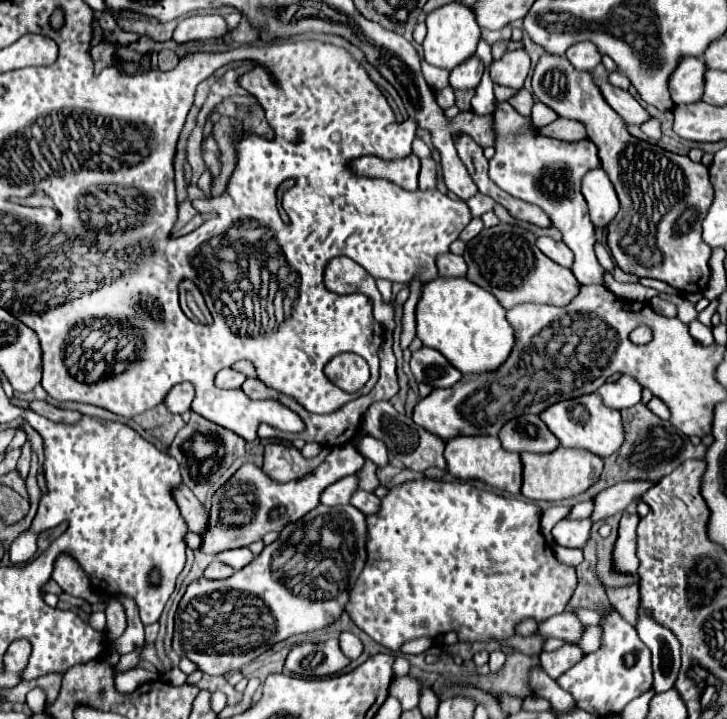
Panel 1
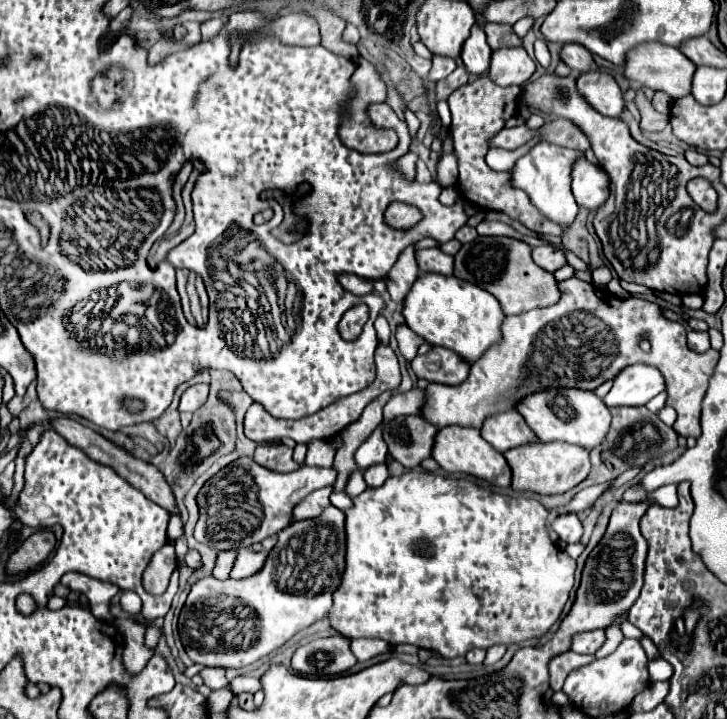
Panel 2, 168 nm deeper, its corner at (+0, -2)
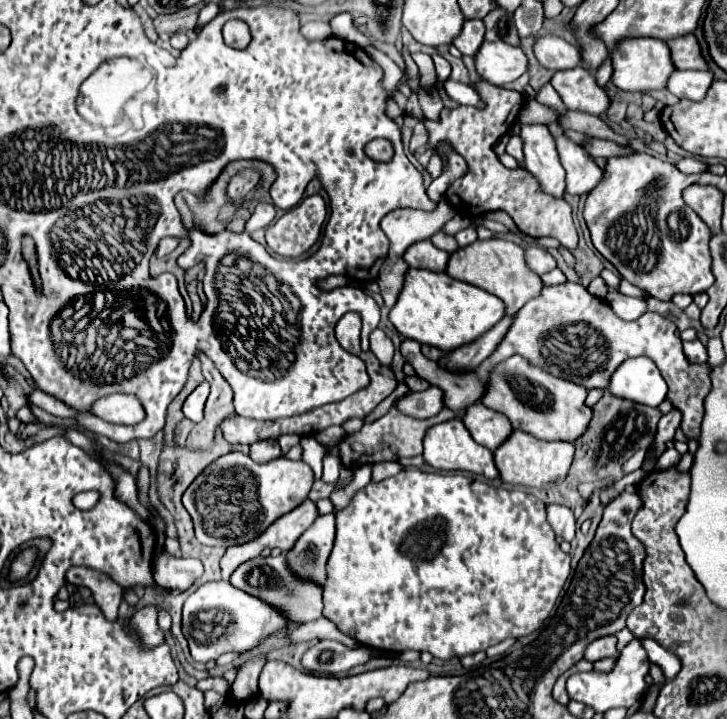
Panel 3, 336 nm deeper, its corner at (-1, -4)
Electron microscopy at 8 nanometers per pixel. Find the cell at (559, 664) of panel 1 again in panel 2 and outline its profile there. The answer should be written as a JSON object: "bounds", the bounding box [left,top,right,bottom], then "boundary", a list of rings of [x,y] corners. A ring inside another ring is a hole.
{"bounds":[549,651,595,692],"boundary":[[[573,651],[553,657],[553,661],[549,663],[551,689],[554,692],[562,690],[567,675],[577,667],[591,663],[593,659],[595,659],[595,655],[577,655]]]}

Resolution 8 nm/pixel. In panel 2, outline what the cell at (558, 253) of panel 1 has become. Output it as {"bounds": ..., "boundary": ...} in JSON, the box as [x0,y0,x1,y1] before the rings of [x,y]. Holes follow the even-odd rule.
{"bounds":[533,247,567,271],"boundary":[[[535,247],[533,249],[533,261],[545,269],[545,271],[557,271],[561,269],[567,261],[565,261],[565,255],[553,247]]]}

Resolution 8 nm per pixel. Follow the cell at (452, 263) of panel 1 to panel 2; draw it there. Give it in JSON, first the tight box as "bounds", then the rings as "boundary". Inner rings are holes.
{"bounds":[415,247,453,275],"boundary":[[[439,247],[435,249],[419,249],[415,253],[417,265],[423,273],[439,273],[439,275],[453,275],[453,257],[443,253]]]}

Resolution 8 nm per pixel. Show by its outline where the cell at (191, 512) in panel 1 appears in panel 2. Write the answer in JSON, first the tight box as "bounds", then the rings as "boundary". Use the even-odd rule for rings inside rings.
{"bounds":[51,417,177,513],"boundary":[[[61,417],[61,419],[53,419],[51,425],[53,425],[53,429],[55,429],[61,437],[65,437],[73,447],[79,447],[81,451],[85,451],[85,455],[89,455],[93,461],[109,465],[115,473],[123,475],[135,489],[139,489],[141,493],[145,493],[145,497],[149,497],[151,501],[155,501],[157,505],[161,505],[161,507],[167,509],[169,513],[177,513],[175,499],[173,499],[173,491],[171,491],[169,483],[165,481],[165,477],[161,475],[161,471],[159,471],[155,465],[145,463],[145,461],[141,461],[141,459],[129,455],[129,453],[123,451],[121,447],[113,445],[113,443],[107,441],[105,437],[97,435],[95,431],[91,431],[89,427],[83,427],[81,423],[77,423],[77,421],[73,421],[73,419],[65,419],[65,417]]]}

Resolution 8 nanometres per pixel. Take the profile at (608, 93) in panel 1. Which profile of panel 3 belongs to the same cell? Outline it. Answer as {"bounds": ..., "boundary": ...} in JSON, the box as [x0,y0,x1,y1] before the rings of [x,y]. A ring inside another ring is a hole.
{"bounds":[550,65,610,115],"boundary":[[[580,65],[568,71],[558,71],[550,83],[560,93],[568,109],[584,111],[590,115],[604,115],[610,107],[608,93],[596,83],[594,73],[588,67]]]}

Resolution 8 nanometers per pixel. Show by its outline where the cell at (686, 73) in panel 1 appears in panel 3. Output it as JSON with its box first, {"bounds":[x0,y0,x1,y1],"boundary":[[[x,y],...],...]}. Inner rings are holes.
{"bounds":[612,37,676,93],"boundary":[[[646,37],[620,41],[616,51],[612,53],[612,65],[614,65],[612,83],[622,91],[640,91],[640,93],[666,89],[670,75],[676,71],[668,45],[660,39],[646,39]]]}

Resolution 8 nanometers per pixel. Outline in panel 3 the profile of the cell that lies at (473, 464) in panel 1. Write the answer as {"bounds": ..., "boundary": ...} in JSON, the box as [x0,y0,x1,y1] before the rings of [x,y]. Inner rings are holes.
{"bounds":[424,419,498,479],"boundary":[[[450,419],[446,423],[434,425],[424,439],[424,461],[434,469],[442,471],[470,471],[484,475],[486,479],[498,479],[498,469],[494,463],[494,453],[484,445],[476,443],[460,419]]]}

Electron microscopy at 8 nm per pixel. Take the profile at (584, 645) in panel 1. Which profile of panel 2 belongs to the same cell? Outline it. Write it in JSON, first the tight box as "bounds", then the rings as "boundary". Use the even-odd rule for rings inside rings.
{"bounds":[595,625,625,659],"boundary":[[[611,625],[611,627],[607,629],[607,641],[605,641],[605,645],[595,653],[595,657],[597,657],[597,659],[603,659],[603,657],[611,655],[611,653],[619,647],[619,643],[621,643],[623,639],[625,639],[625,637],[623,637],[623,633],[621,633],[621,627],[619,627],[619,625]]]}

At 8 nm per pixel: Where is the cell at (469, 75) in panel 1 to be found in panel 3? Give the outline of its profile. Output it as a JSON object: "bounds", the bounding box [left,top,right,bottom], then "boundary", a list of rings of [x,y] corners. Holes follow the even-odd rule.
{"bounds":[454,19,484,57],"boundary":[[[480,19],[466,21],[462,27],[462,35],[458,35],[458,39],[454,39],[454,45],[458,47],[458,51],[462,55],[470,55],[470,57],[474,57],[478,53],[482,43],[484,43],[484,23]]]}

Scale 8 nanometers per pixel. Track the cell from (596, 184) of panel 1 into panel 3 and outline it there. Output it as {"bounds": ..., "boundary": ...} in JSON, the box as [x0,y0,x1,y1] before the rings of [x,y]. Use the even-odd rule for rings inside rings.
{"bounds":[548,123,604,195],"boundary":[[[550,123],[548,129],[556,139],[558,155],[566,169],[566,191],[570,195],[588,195],[602,181],[604,171],[578,143],[572,143],[562,135],[562,127],[558,123]]]}

